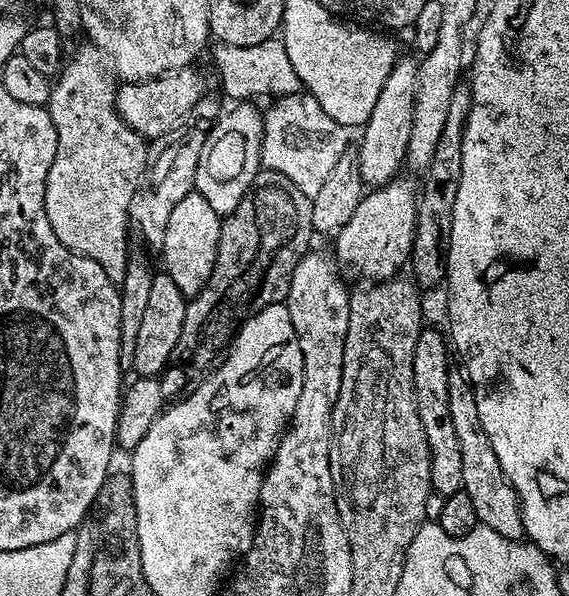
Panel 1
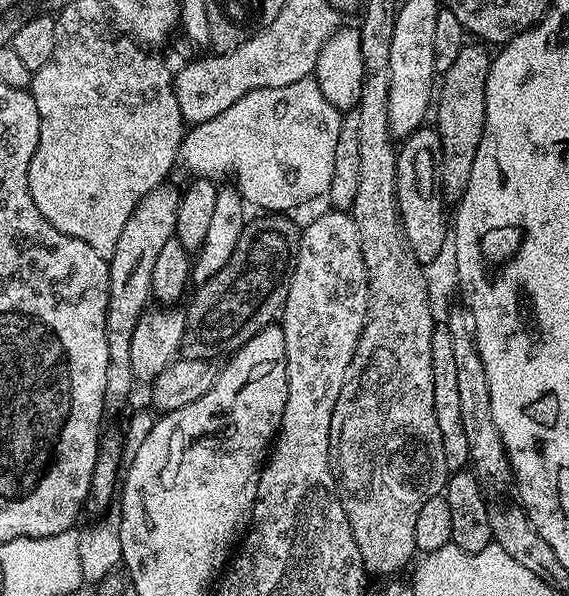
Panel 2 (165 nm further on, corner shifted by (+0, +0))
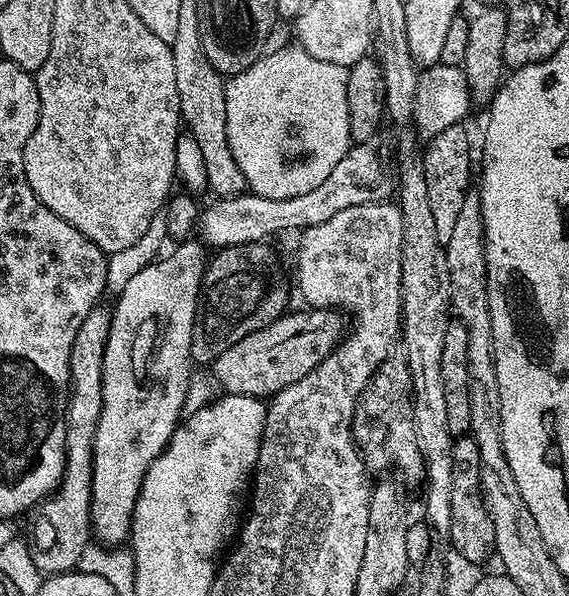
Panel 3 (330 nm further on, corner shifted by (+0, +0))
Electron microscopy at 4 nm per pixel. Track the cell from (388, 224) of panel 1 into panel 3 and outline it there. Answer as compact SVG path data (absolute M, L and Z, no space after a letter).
M463 123L454 126L446 126L438 135L431 137L427 141L428 149L424 148L422 155L424 158L424 177L426 178L426 191L430 194L430 210L434 213L434 227L438 229L438 242L448 244L450 234L454 231L458 219L458 213L462 207L462 198L470 190L471 182L474 180L474 168L472 172L472 144L468 141L468 132L464 129Z

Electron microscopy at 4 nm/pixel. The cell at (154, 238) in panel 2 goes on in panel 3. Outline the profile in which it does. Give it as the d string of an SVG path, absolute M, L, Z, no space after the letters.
M97 306L86 314L86 322L78 326L78 334L74 334L74 346L70 350L70 391L68 393L68 406L66 419L68 422L68 437L66 438L66 462L64 463L64 477L60 479L60 485L56 487L51 496L41 500L34 509L32 520L32 556L41 573L55 574L58 572L70 572L77 567L83 551L90 545L92 530L92 447L94 446L94 434L96 423L102 414L102 358L106 354L106 338L110 338L110 326L112 325L112 313L104 306Z

